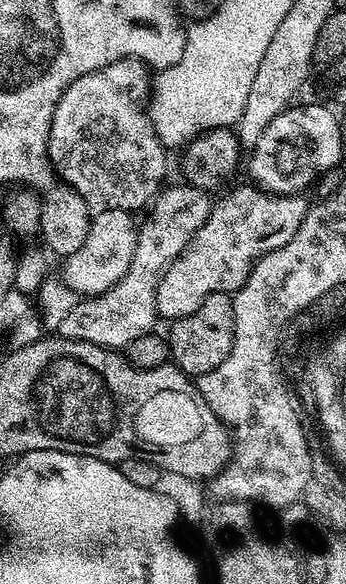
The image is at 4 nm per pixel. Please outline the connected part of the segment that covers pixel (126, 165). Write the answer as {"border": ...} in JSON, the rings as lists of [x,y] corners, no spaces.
{"border":[[[114,58],[103,69],[87,71],[61,94],[58,103],[53,104],[49,139],[50,161],[60,182],[77,190],[93,213],[111,209],[140,212],[140,207],[145,209],[152,204],[166,182],[167,148],[157,136],[157,130],[147,110],[147,100],[151,95],[151,71],[149,75],[149,67],[144,58],[120,58]]]}

